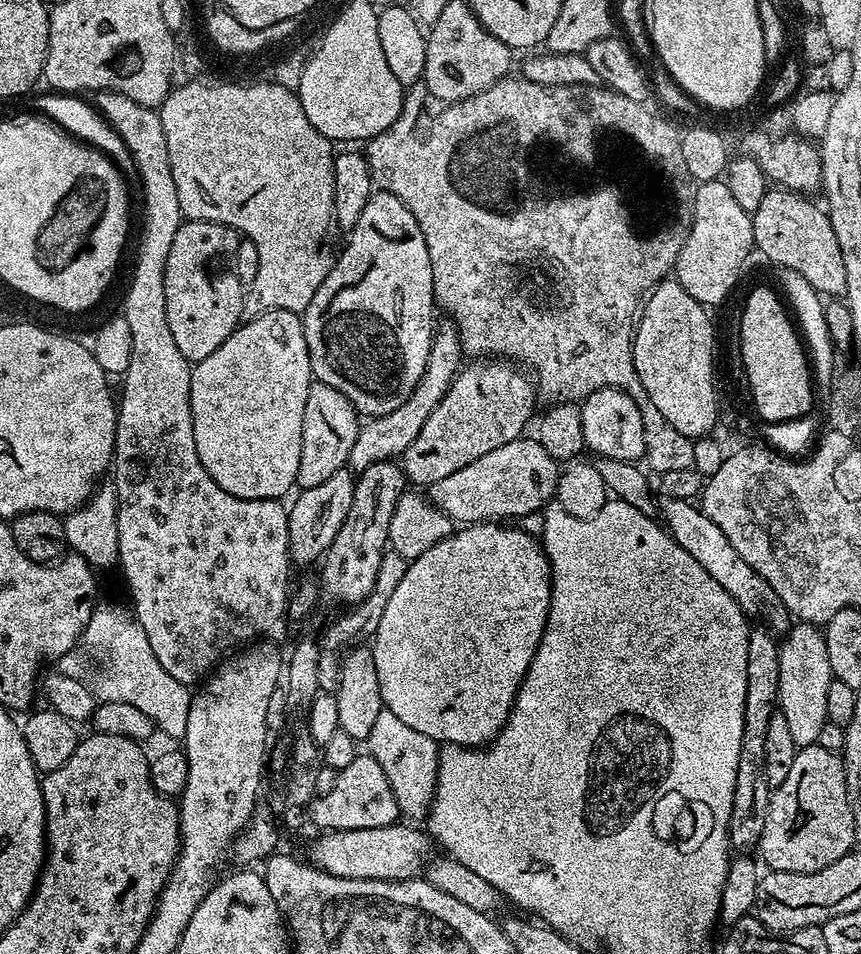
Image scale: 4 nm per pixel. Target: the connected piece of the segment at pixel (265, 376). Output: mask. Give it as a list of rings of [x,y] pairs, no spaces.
[[[270,308],[258,316],[245,319],[239,328],[235,328],[210,354],[210,358],[195,361],[192,377],[190,378],[190,414],[194,418],[194,446],[198,446],[198,458],[202,458],[202,466],[206,466],[206,474],[226,490],[226,494],[234,494],[243,500],[280,500],[288,491],[291,493],[296,488],[298,478],[298,462],[302,458],[302,414],[306,410],[306,394],[314,383],[310,354],[306,350],[306,334],[304,333],[303,319],[290,310]]]

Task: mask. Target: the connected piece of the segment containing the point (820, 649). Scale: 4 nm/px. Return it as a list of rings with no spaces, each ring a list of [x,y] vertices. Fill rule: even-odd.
[[[796,622],[787,629],[785,640],[779,641],[780,661],[778,662],[779,715],[786,718],[790,735],[797,749],[816,743],[822,726],[828,723],[826,714],[826,689],[832,681],[830,657],[826,654],[823,631],[815,624]]]

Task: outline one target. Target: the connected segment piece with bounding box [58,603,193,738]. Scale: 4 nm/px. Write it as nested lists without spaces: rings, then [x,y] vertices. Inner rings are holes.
[[[101,603],[92,612],[92,618],[84,628],[80,641],[58,661],[58,671],[74,678],[90,690],[93,700],[106,702],[130,702],[130,706],[142,710],[168,736],[182,738],[186,734],[186,718],[190,714],[193,693],[189,685],[170,678],[162,670],[162,662],[154,658],[146,630],[136,621],[135,615],[120,604]]]

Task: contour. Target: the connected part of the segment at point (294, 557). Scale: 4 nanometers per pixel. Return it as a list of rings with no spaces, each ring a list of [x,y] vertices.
[[[343,467],[338,470],[338,474],[326,478],[326,482],[299,489],[295,493],[296,501],[288,508],[290,534],[288,555],[293,565],[312,563],[315,565],[328,551],[330,542],[334,542],[334,534],[338,534],[338,530],[342,530],[342,522],[346,522],[350,502],[354,502],[355,485],[356,476],[347,467]]]

